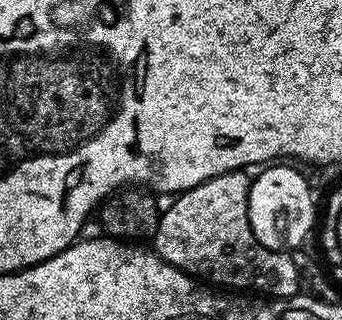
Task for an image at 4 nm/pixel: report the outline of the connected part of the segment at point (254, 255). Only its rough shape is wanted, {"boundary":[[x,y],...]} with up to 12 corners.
{"boundary":[[234,169],[160,212],[154,252],[215,287],[294,297],[287,251],[254,237]]}

